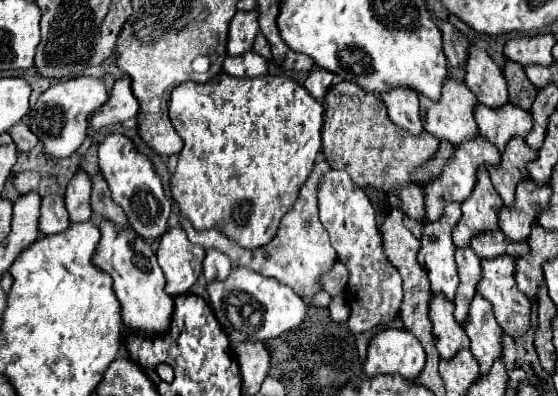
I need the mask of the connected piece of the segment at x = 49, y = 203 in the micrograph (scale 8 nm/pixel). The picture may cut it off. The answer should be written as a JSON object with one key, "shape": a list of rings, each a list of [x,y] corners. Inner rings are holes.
{"shape":[[[47,195],[41,201],[41,219],[39,219],[39,231],[41,235],[53,235],[61,233],[69,227],[67,207],[63,205],[61,195]]]}

